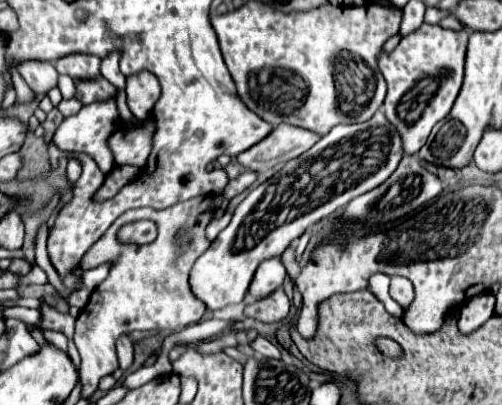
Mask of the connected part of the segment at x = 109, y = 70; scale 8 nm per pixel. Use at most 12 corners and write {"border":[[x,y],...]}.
{"border":[[121,51],[101,59],[101,75],[117,89],[125,89],[119,71]]}

